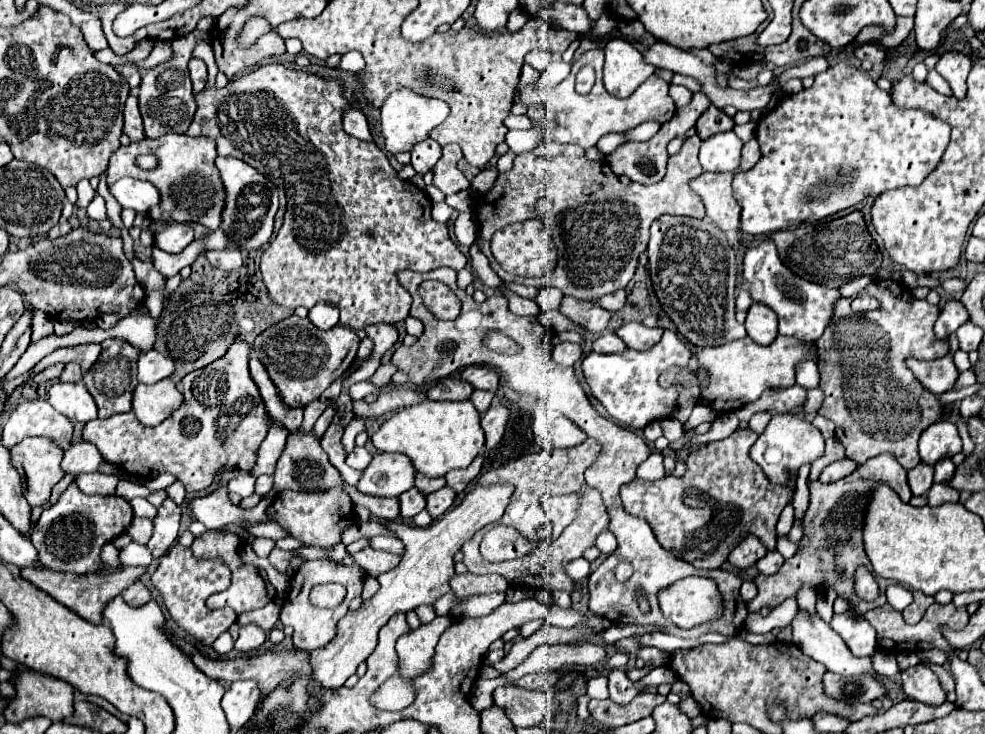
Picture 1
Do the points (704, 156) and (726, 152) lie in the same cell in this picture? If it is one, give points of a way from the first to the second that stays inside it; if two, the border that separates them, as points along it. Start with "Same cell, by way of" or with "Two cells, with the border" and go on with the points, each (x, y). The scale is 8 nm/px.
Same cell, by way of (715, 148)

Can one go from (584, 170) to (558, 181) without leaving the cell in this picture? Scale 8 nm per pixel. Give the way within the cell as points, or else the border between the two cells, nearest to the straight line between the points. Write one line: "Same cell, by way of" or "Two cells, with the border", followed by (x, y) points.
Same cell, by way of (567, 183)

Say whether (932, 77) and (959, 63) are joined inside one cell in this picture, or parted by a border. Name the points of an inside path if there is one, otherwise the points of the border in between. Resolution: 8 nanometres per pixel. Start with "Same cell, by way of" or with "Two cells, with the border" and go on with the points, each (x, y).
Two cells, with the border (936, 69), (937, 72), (949, 83), (949, 86), (953, 91), (953, 96)

